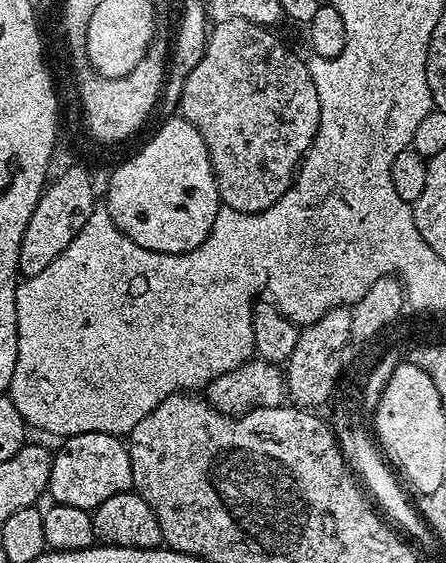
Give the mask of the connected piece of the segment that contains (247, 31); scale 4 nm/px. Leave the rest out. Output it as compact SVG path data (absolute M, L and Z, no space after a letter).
M228 18L219 20L209 29L206 38L206 49L204 58L196 62L196 70L188 74L188 78L182 87L182 102L180 105L180 115L204 138L204 146L208 150L210 165L214 171L214 181L218 187L218 199L223 205L237 212L263 212L281 198L290 189L290 181L293 180L302 157L305 156L310 144L314 140L314 135L320 122L320 98L316 94L316 86L312 82L309 63L305 59L293 56L276 37L273 36L269 27L248 22L244 18Z

